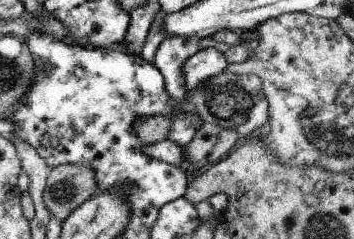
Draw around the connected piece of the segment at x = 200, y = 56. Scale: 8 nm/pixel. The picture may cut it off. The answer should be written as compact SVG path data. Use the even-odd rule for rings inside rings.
M204 48L195 55L189 56L182 67L184 88L187 92L196 90L214 75L226 71L228 61L224 53L215 48Z

